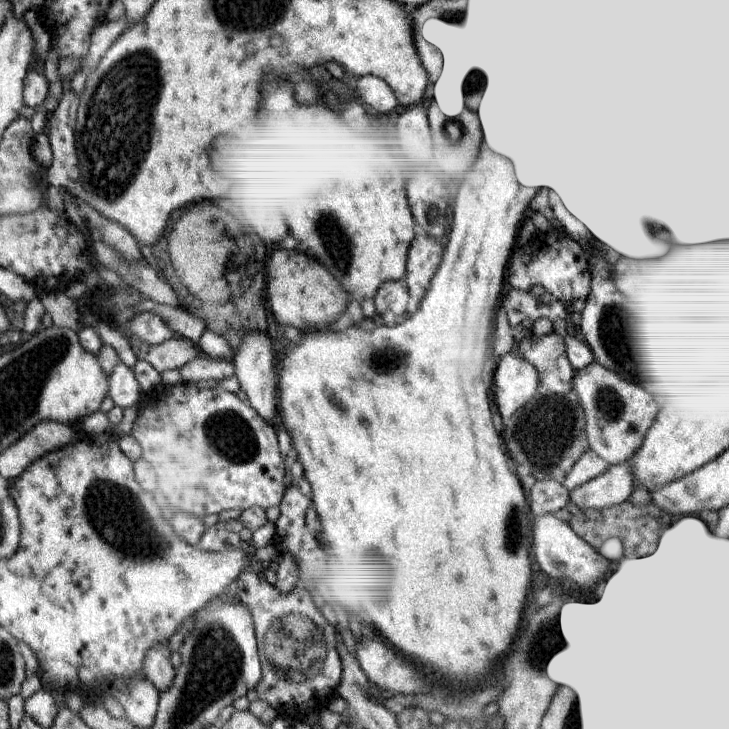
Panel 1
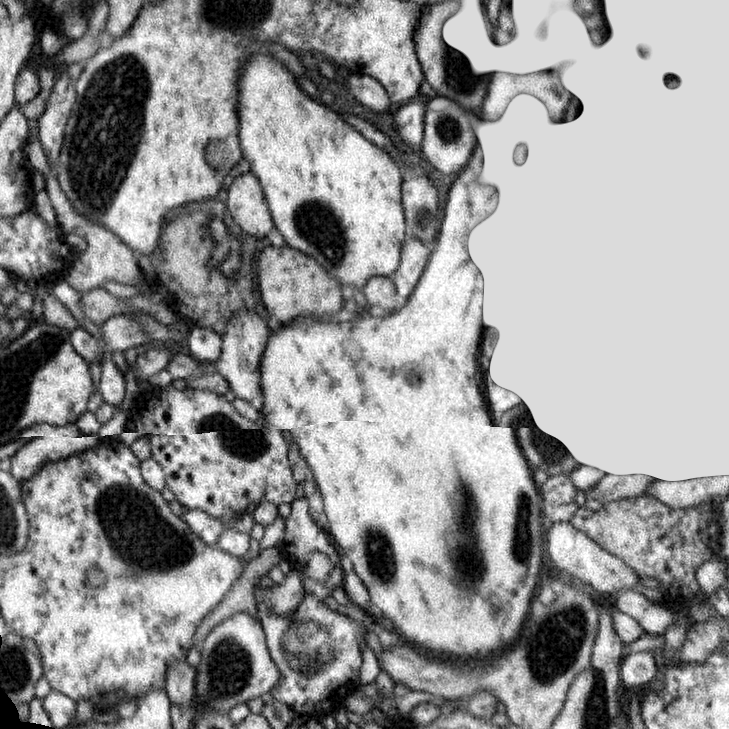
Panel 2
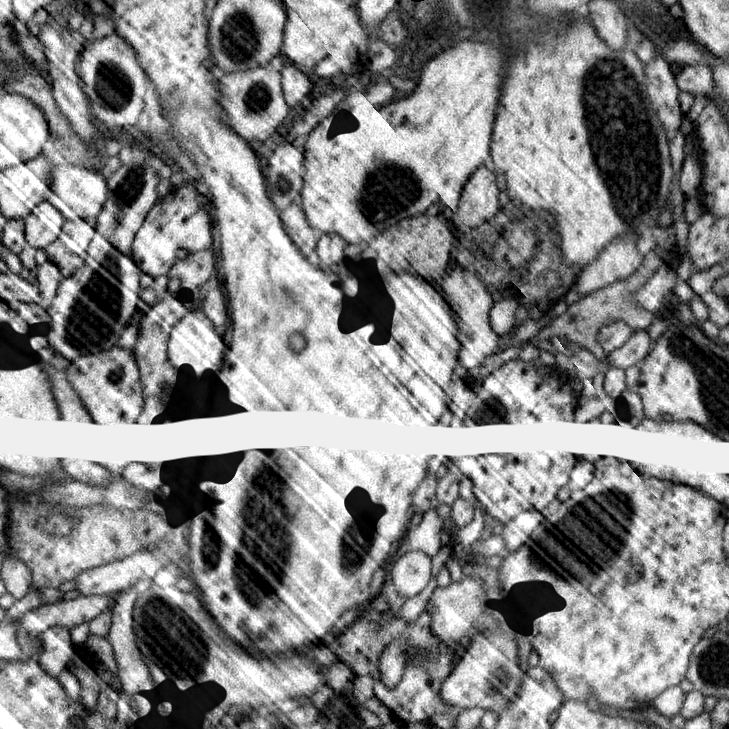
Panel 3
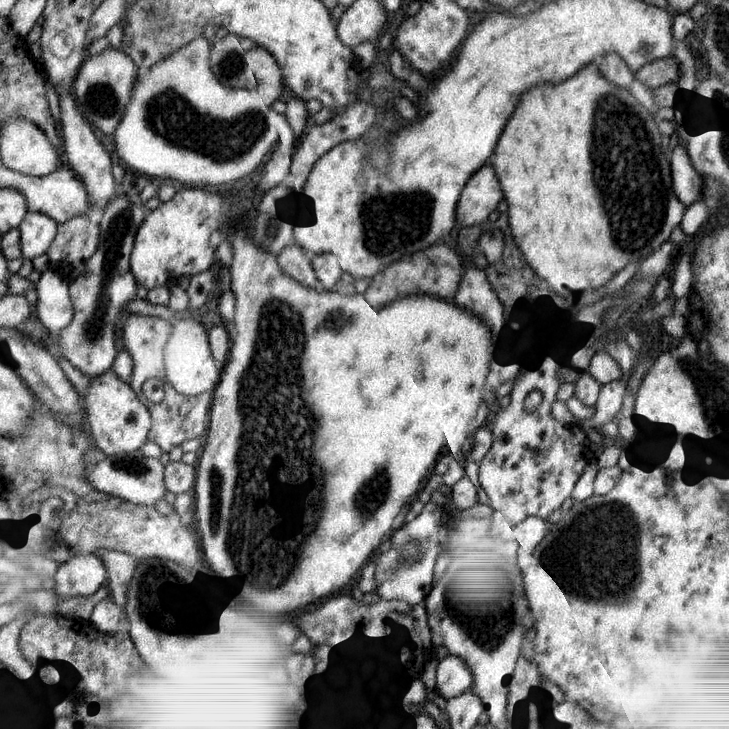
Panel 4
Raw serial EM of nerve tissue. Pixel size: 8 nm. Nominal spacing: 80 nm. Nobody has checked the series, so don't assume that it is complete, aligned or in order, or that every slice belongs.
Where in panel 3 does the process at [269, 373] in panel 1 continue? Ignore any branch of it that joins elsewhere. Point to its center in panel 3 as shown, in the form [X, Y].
[469, 301]

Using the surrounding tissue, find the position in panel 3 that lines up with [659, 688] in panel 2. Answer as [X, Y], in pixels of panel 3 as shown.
[71, 684]

